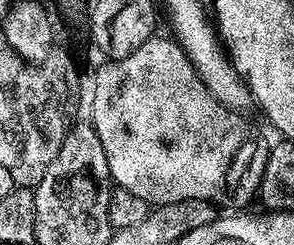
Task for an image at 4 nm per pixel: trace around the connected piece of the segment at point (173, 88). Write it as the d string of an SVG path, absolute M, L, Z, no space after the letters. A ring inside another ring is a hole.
M153 35L146 43L142 43L142 47L138 47L138 51L126 55L126 59L118 59L117 61L109 60L105 69L100 69L96 73L96 86L92 89L92 114L90 120L94 131L98 131L98 139L102 139L102 151L106 151L106 163L110 167L110 175L113 182L119 188L130 191L130 195L138 195L138 199L148 202L149 206L169 205L170 203L178 203L182 199L202 199L209 201L210 204L217 207L223 207L225 210L240 211L243 205L248 205L251 201L257 200L260 192L260 180L264 174L263 164L256 165L256 156L259 155L260 149L256 146L256 141L252 138L252 133L248 130L248 125L243 121L243 116L237 112L228 110L215 95L208 90L206 83L203 82L198 75L198 71L192 66L192 60L186 55L186 51L180 46L180 42L171 36Z

